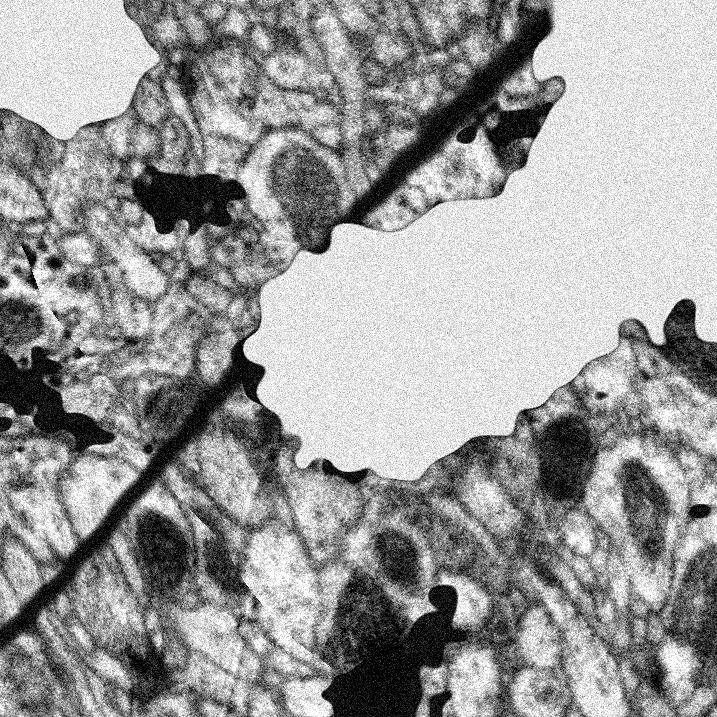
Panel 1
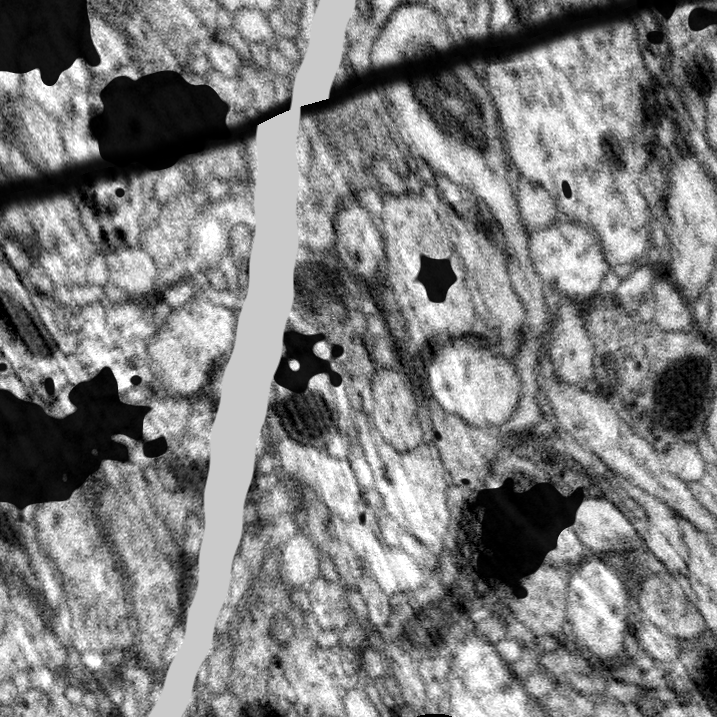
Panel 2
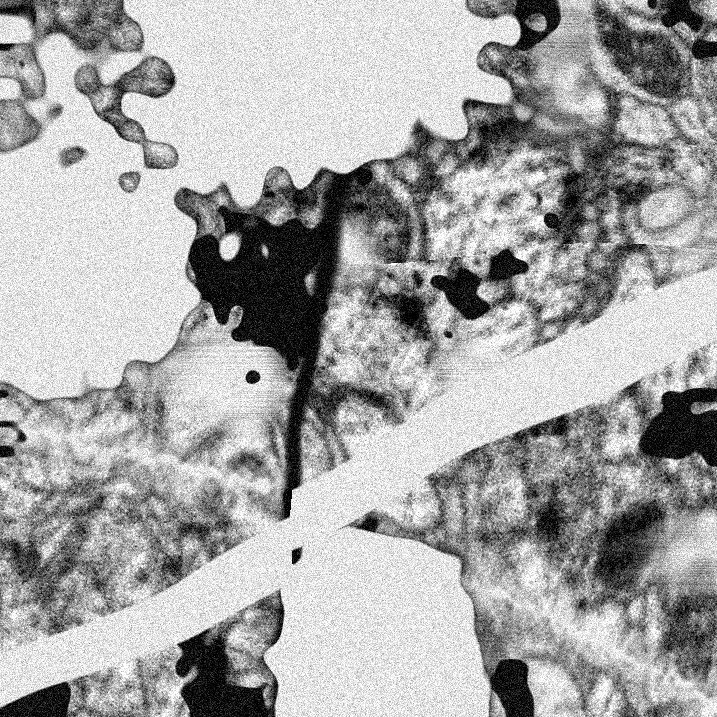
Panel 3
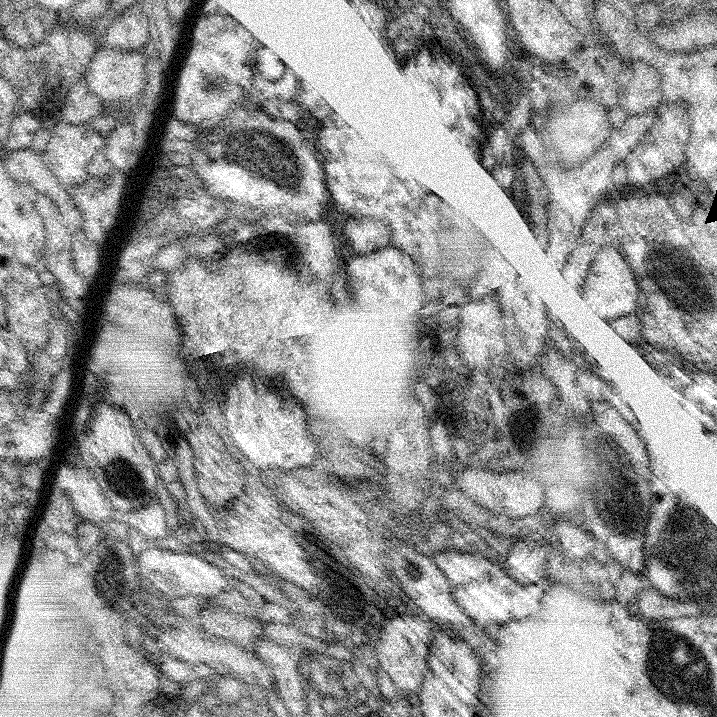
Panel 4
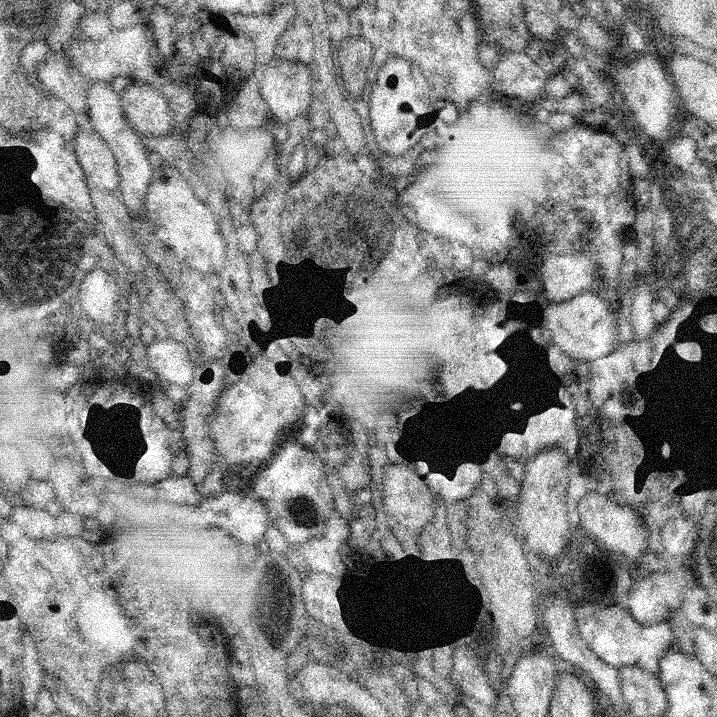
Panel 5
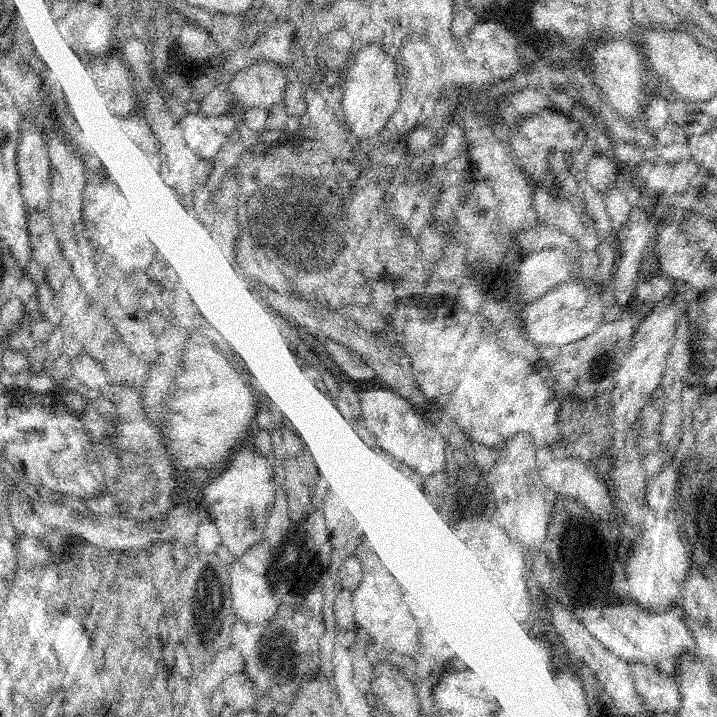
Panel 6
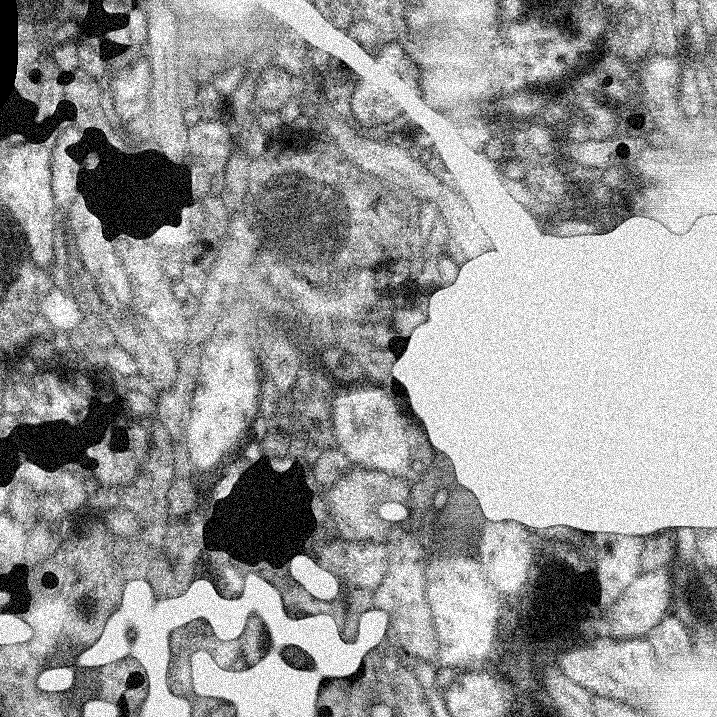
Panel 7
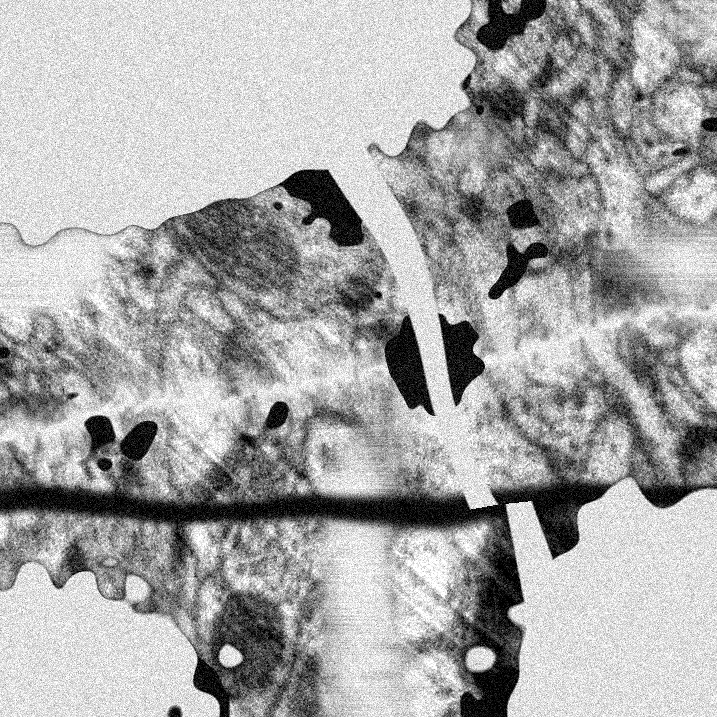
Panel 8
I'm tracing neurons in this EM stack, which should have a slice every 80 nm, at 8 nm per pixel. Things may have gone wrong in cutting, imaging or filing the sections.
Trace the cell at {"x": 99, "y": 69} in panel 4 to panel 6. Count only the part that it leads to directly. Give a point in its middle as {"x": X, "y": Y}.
{"x": 261, "y": 85}

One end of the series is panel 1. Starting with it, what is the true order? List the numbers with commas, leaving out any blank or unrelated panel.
1, 2, 3, 4, 5, 6, 7, 8

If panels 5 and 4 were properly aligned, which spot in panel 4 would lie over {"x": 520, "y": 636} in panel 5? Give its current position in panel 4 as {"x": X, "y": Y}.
{"x": 391, "y": 603}

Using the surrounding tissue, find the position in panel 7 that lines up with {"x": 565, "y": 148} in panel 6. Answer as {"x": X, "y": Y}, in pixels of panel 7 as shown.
{"x": 593, "y": 137}

